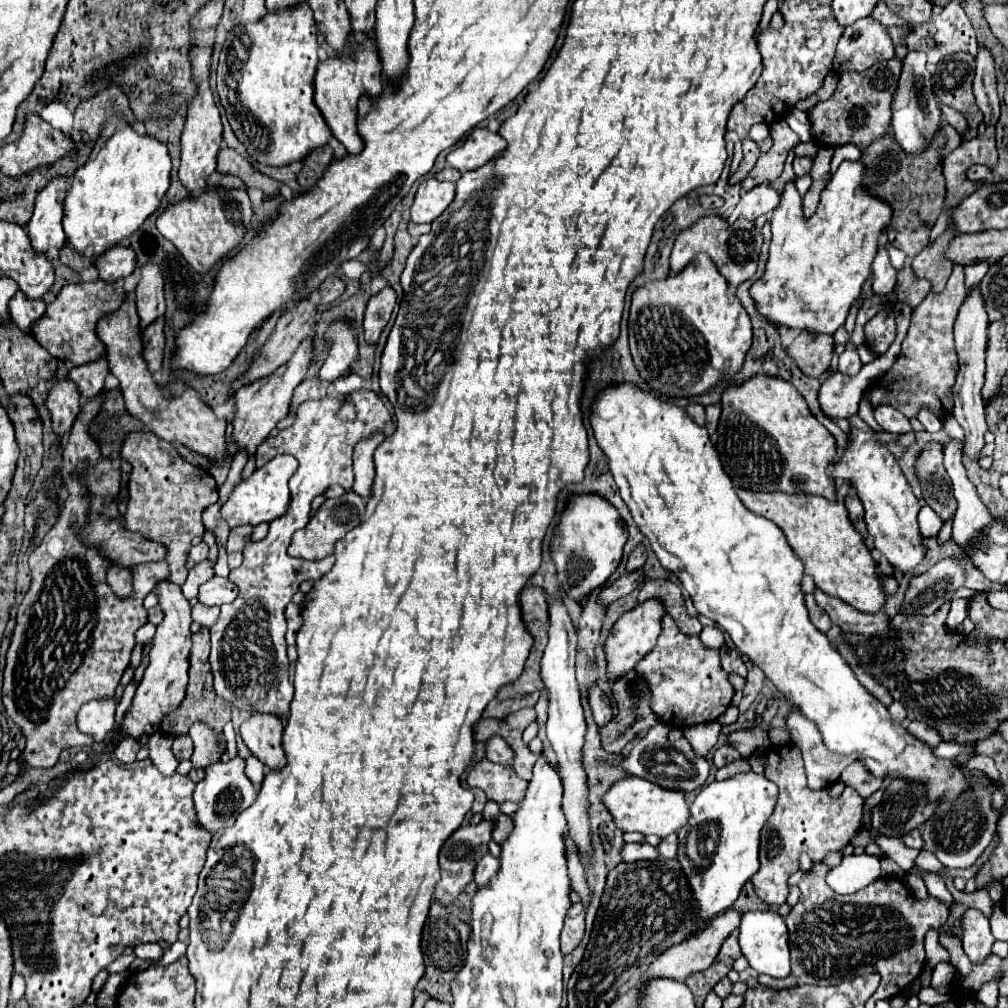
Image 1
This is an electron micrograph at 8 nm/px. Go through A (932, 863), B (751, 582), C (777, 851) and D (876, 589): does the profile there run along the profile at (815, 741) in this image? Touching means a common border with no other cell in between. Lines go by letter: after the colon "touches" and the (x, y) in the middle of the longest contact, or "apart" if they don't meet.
A: apart
B: touches (821, 737)
C: touches (804, 769)
D: apart

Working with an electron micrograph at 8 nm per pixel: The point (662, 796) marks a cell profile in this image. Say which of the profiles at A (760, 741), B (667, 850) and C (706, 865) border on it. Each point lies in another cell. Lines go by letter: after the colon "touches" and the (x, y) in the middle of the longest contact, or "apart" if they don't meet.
A: apart
B: touches (669, 834)
C: touches (688, 818)

